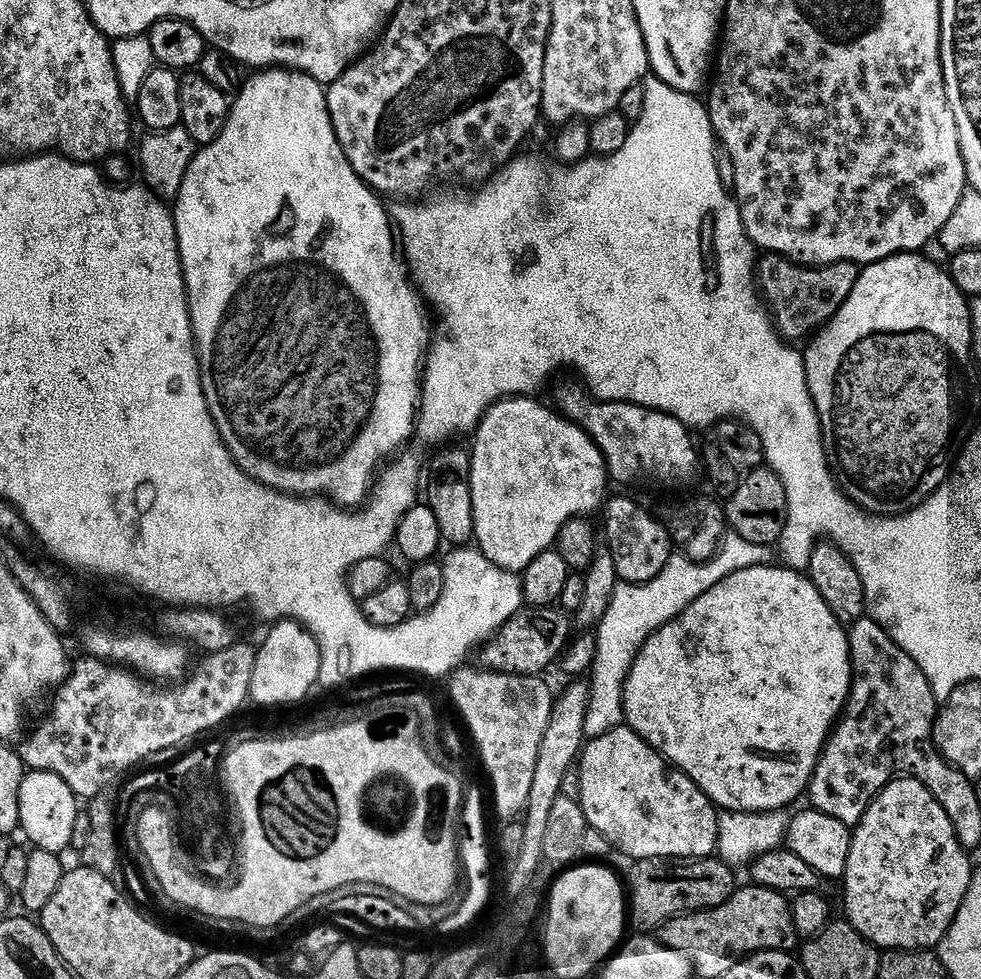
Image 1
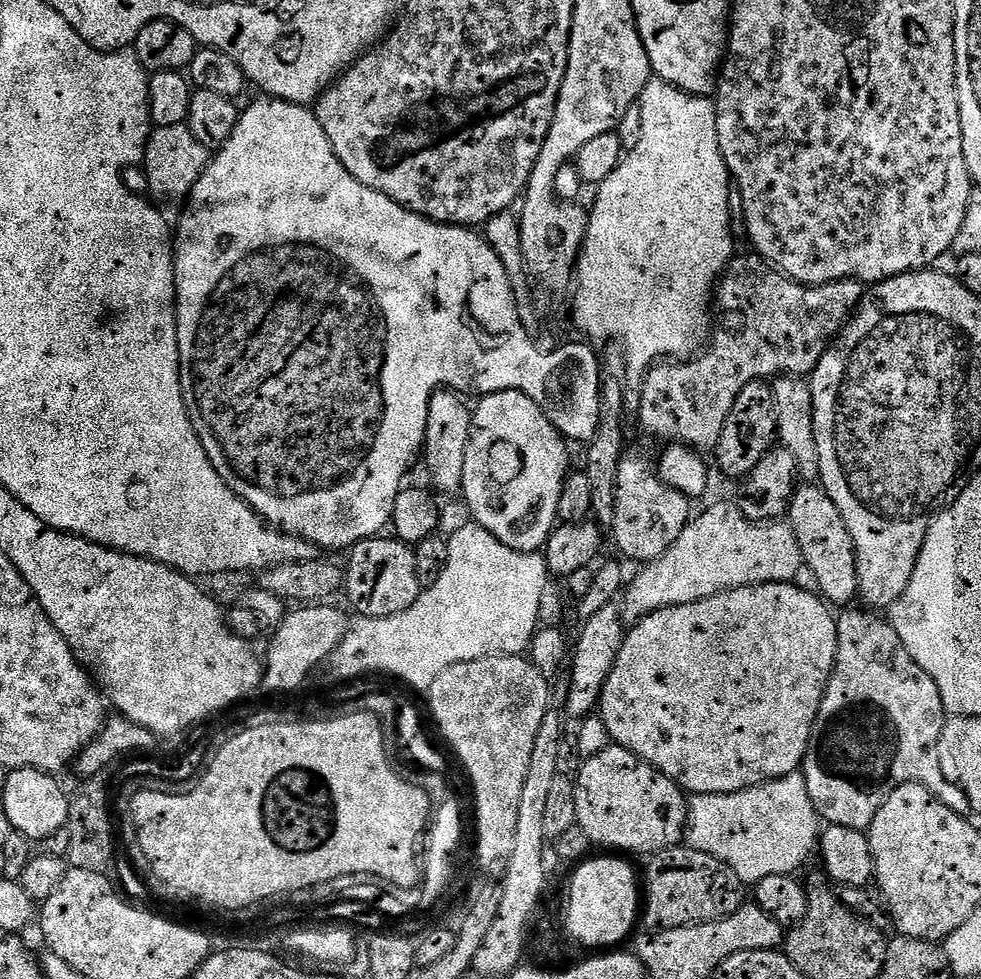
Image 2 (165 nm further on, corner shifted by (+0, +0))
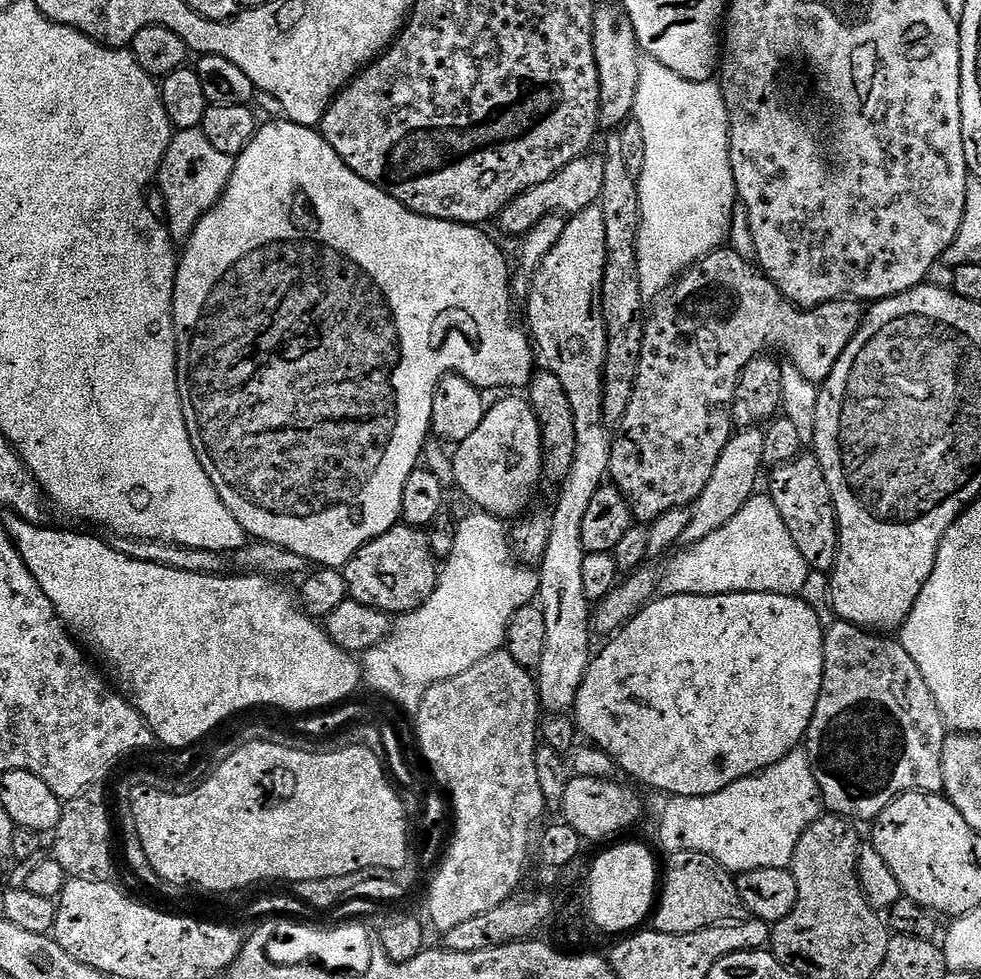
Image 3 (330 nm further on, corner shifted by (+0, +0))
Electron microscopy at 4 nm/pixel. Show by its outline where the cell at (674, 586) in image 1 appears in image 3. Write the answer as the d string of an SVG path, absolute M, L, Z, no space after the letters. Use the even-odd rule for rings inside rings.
M757 494L749 498L746 506L722 526L722 530L714 530L702 542L687 545L684 553L669 566L658 580L660 596L721 596L731 592L773 592L783 596L795 596L803 593L808 584L810 569L806 558L802 558L798 546L794 546L794 538L790 538L790 530L786 530L786 522L782 522L782 514L778 514L778 506L774 506L771 495Z

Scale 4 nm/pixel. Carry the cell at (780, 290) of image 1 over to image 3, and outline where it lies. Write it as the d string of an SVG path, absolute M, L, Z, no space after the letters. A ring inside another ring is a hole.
M728 246L719 248L716 252L711 252L699 264L690 265L682 275L676 277L675 284L668 289L666 295L655 301L654 307L656 309L653 312L651 309L650 315L644 321L642 354L638 362L634 394L630 398L630 406L626 406L626 414L620 419L618 425L620 433L617 436L615 433L612 440L610 462L608 463L608 476L611 483L619 488L620 492L627 498L633 519L642 524L651 524L672 509L689 507L695 504L697 498L702 494L702 490L706 490L706 482L710 482L710 477L714 474L714 466L718 466L718 458L727 446L728 439L734 434L732 403L734 402L734 394L740 381L740 375L744 367L755 356L762 356L765 353L779 354L781 357L786 358L787 363L798 366L798 370L802 370L802 374L811 384L819 386L824 383L826 378L830 378L830 370L834 370L838 358L842 358L842 354L849 351L854 341L859 337L860 325L863 324L866 315L865 309L855 300L831 300L828 304L819 304L817 308L807 310L798 308L783 296L778 290L778 286L774 286L772 279L765 276L753 261L742 258Z

